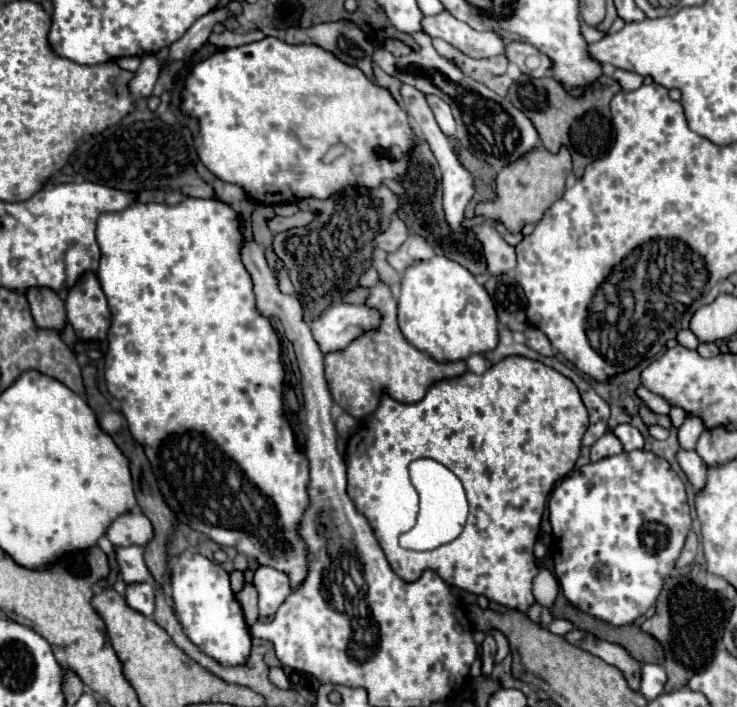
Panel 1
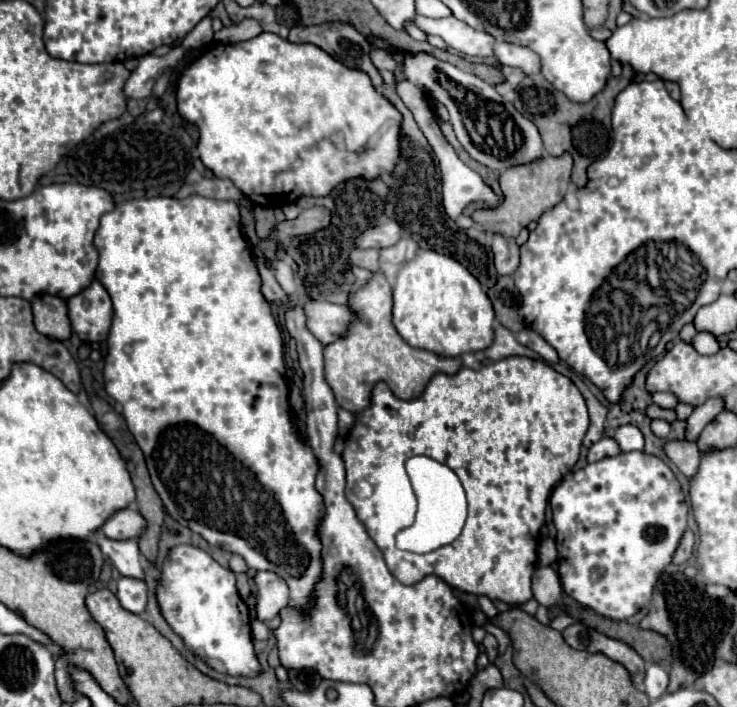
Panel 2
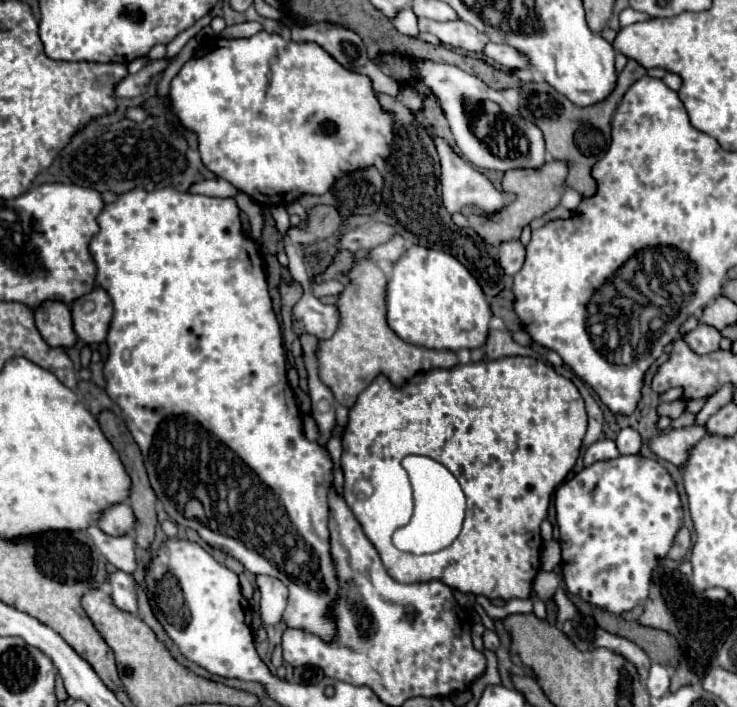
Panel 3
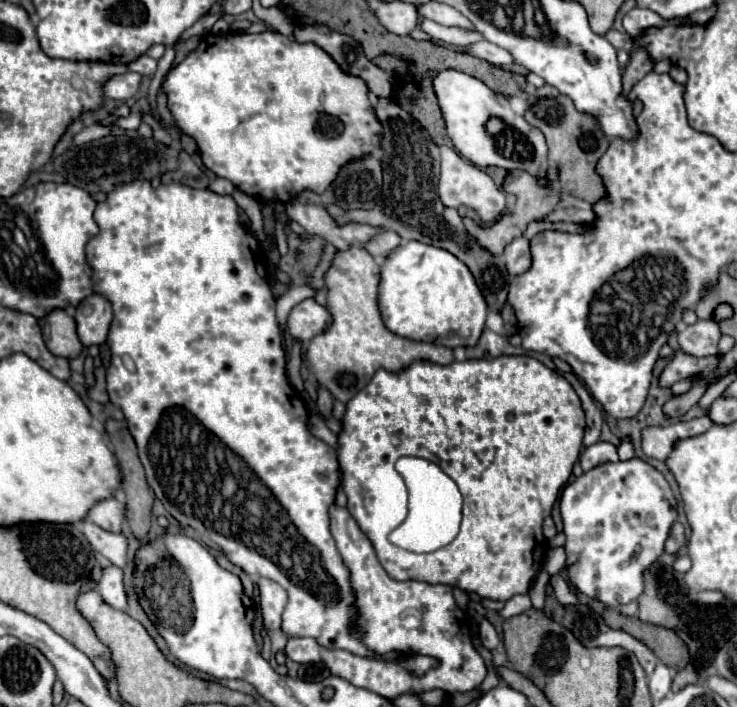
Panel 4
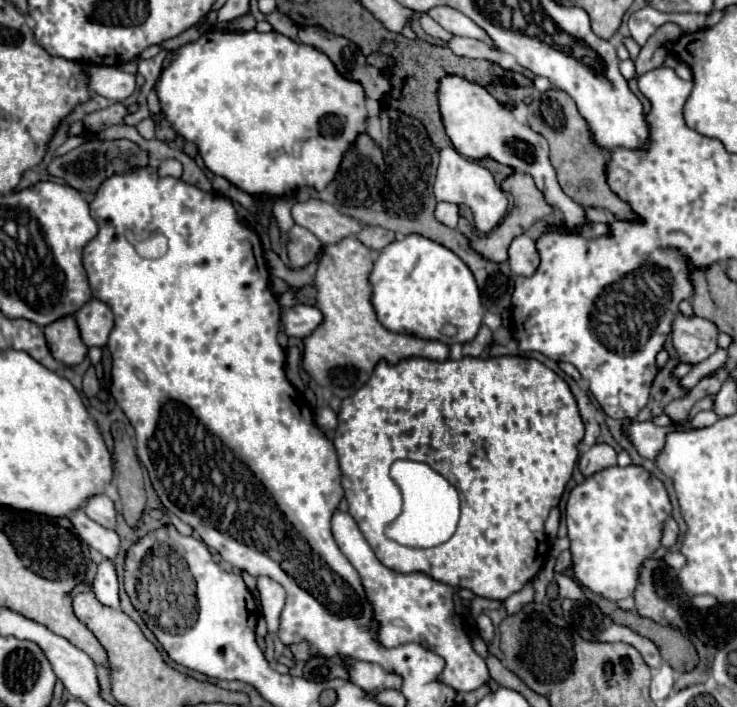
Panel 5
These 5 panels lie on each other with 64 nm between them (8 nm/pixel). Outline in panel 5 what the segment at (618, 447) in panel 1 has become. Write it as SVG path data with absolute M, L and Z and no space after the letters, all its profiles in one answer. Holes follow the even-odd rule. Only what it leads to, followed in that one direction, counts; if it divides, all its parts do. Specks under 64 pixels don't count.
M594 444L578 460L578 468L584 478L590 478L592 474L610 466L616 466L616 452L608 444Z

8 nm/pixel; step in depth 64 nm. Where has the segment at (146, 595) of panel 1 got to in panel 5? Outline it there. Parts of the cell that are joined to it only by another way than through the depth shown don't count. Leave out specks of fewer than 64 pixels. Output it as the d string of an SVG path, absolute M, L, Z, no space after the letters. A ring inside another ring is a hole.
M102 560L98 564L98 572L96 572L96 578L92 582L92 592L96 594L96 598L104 606L110 606L110 608L118 608L120 606L118 578L116 578L116 570L114 570L110 560Z

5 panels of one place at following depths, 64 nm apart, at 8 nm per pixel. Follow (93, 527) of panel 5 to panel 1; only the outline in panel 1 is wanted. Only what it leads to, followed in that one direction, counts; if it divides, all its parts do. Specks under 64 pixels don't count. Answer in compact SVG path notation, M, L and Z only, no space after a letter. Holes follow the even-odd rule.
M136 544L116 548L116 562L120 566L120 576L124 578L126 584L148 582L150 580L150 572L144 564L142 554L144 554L142 546L136 546Z

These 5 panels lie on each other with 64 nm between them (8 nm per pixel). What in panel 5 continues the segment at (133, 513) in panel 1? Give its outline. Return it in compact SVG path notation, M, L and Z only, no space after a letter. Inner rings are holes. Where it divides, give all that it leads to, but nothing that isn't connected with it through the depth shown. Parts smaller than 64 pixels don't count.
M106 494L90 496L84 502L84 512L86 512L88 518L98 522L100 526L110 528L110 530L116 528L116 506L114 506L114 502Z

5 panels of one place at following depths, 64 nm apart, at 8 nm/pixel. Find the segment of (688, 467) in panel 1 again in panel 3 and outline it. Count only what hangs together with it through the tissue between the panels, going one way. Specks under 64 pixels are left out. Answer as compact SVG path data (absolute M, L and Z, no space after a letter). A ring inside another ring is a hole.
M692 424L686 428L668 428L654 436L648 442L650 452L654 452L658 458L668 460L672 464L682 464L688 456L688 450L706 436L706 426Z

